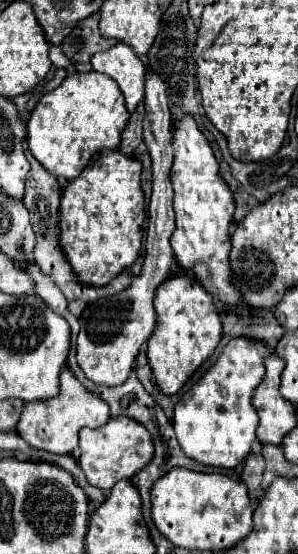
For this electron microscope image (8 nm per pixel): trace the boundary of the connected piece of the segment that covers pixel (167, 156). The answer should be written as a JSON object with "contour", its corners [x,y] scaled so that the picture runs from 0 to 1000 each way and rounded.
{"contour":[[[493,132],[487,197],[493,197],[493,208],[480,215],[480,247],[513,287],[513,352],[500,363],[487,478],[419,525],[379,536],[352,536],[352,540],[326,540],[319,547],[299,547],[265,572],[272,597],[258,608],[258,648],[279,673],[312,691],[339,691],[339,695],[406,695],[406,688],[433,681],[473,623],[493,619],[493,612],[513,601],[513,590],[520,590],[513,536],[527,518],[567,500],[567,482],[581,468],[581,453],[567,442],[567,431],[587,413],[587,384],[574,370],[581,338],[567,327],[567,309],[581,298],[581,265],[574,265],[581,244],[574,244],[554,150],[520,132]]]}

